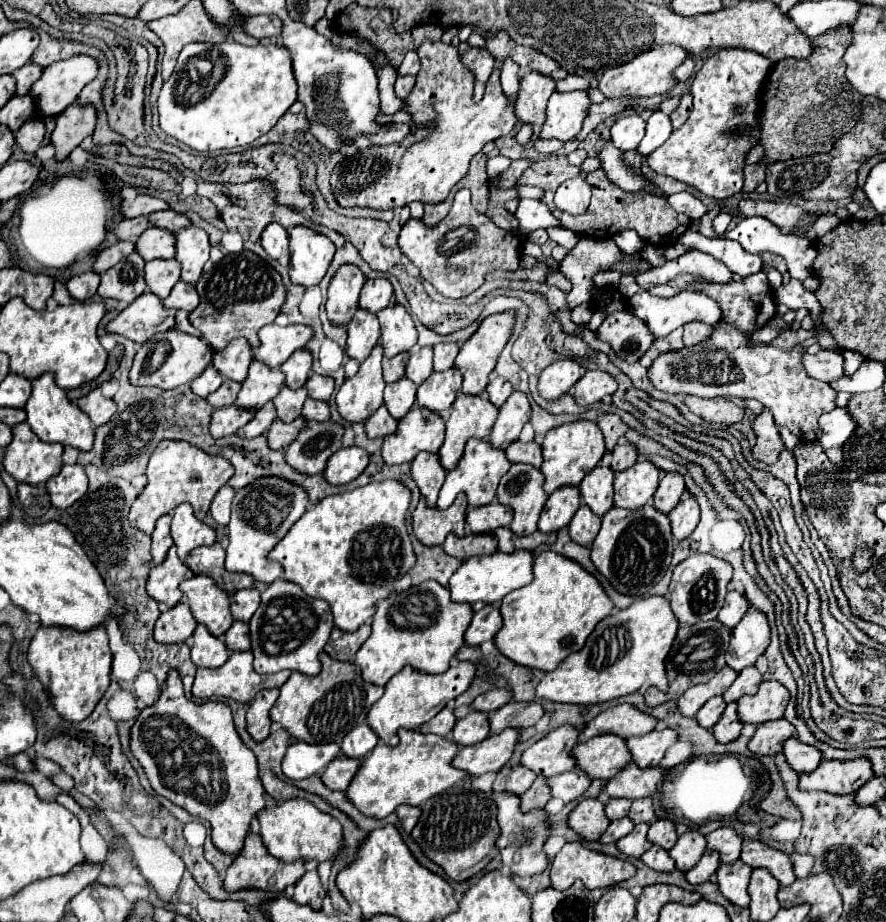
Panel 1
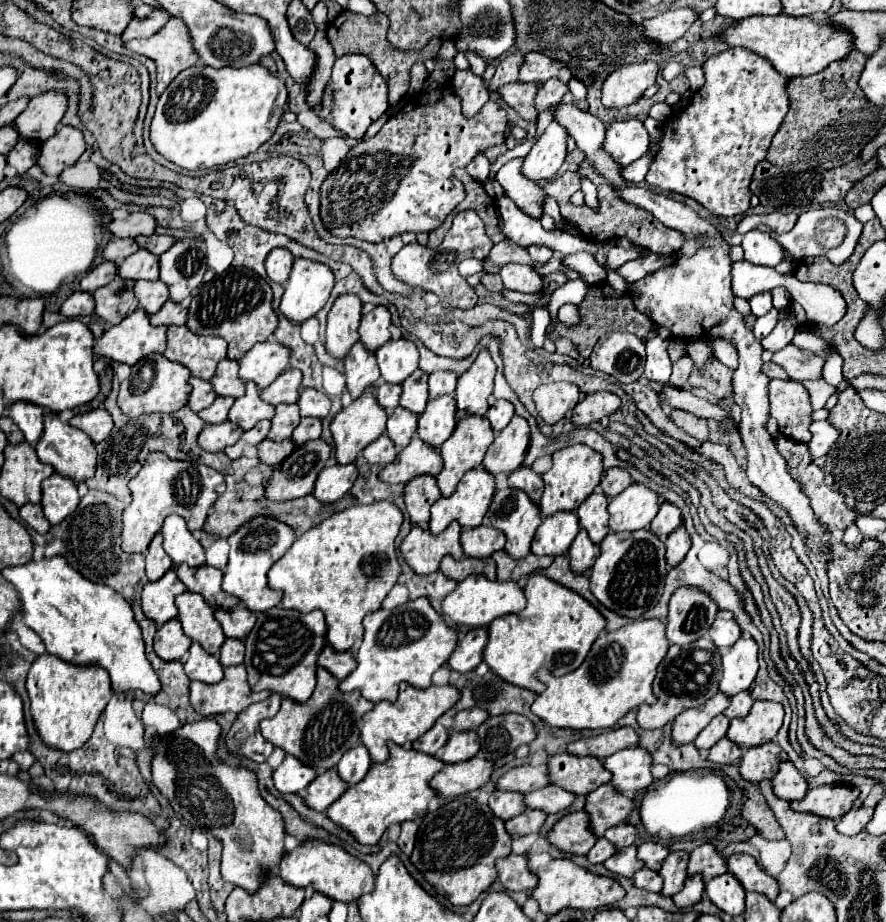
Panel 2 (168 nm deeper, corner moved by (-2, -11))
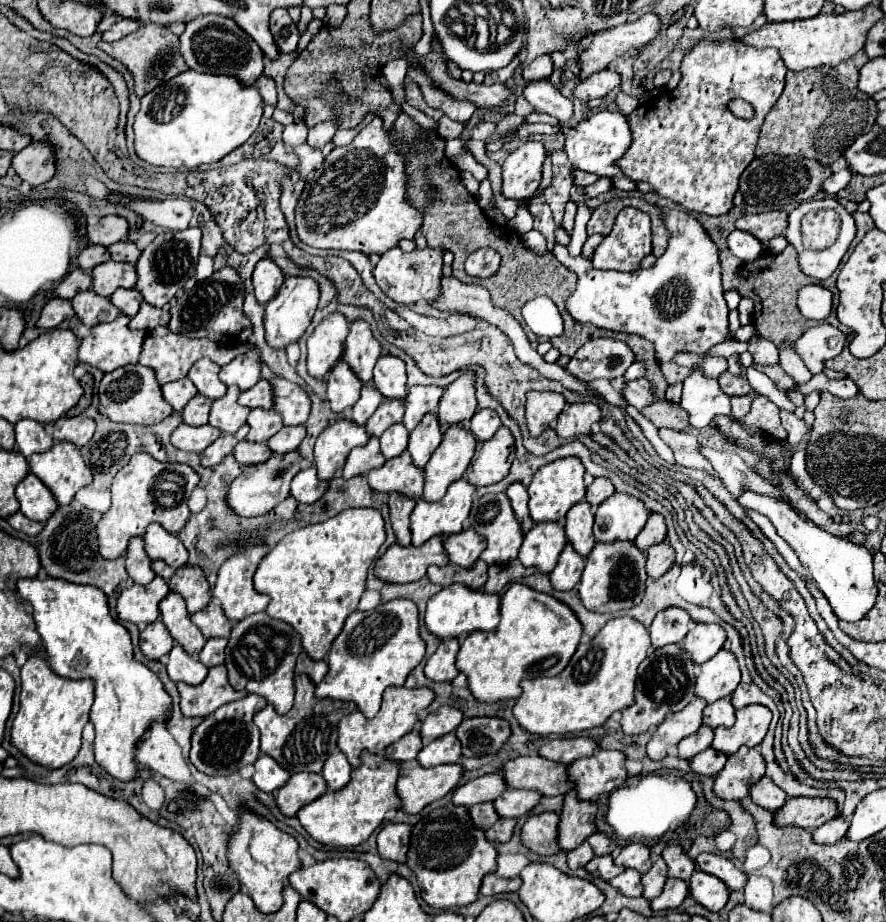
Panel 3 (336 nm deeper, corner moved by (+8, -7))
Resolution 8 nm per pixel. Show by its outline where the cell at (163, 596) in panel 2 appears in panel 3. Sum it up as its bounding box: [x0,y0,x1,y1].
[116,576,170,626]

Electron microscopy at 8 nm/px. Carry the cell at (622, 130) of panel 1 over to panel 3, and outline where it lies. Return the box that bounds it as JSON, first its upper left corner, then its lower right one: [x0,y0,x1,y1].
[566,110,632,178]

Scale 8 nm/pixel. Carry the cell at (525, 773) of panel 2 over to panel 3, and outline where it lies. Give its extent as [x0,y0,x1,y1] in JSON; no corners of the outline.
[452,772,508,808]

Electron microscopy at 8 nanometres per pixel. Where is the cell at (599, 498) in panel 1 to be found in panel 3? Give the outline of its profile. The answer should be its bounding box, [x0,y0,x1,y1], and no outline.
[564,500,596,556]

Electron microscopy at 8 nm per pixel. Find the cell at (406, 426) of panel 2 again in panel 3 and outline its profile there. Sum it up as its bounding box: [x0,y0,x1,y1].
[380,422,408,458]

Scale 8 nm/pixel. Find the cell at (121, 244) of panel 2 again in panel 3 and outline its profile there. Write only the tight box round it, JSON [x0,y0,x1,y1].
[78,244,110,272]

